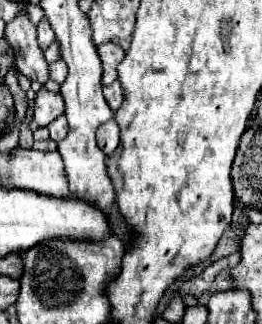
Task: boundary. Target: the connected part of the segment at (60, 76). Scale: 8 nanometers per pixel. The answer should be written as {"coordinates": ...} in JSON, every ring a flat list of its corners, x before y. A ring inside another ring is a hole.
{"coordinates":[[58,59,56,63,50,63,50,79,54,79,56,83,62,83,68,75,68,69,66,69,66,63,62,59]]}

